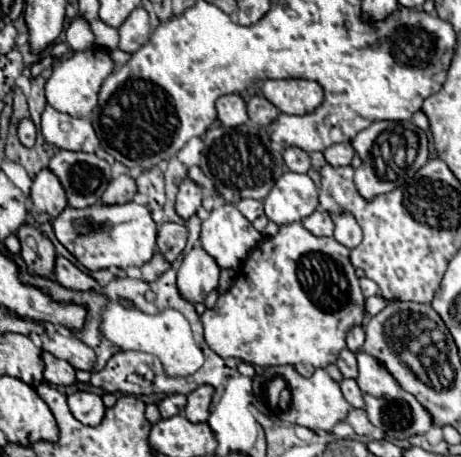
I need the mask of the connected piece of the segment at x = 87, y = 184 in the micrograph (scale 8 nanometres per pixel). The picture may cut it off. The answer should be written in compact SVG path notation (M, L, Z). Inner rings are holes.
M57 151L49 161L49 169L61 181L69 207L83 209L101 201L103 191L111 181L111 167L95 153Z

